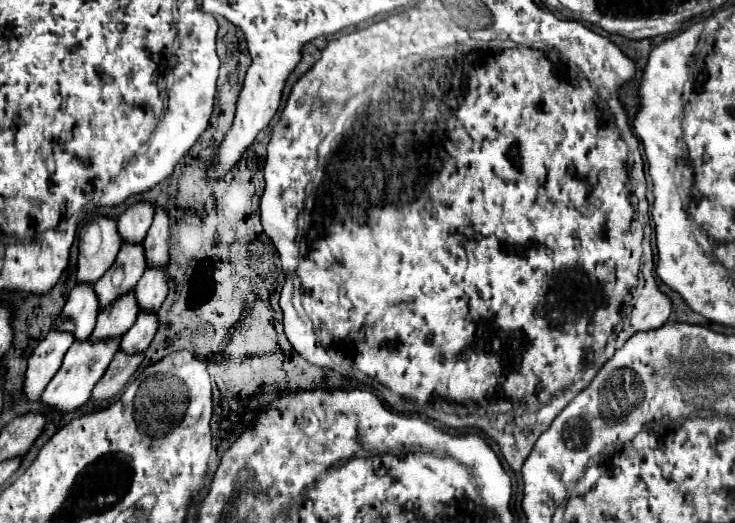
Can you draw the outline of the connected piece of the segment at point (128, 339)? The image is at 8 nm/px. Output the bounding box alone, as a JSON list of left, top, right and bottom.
[120,311,160,353]

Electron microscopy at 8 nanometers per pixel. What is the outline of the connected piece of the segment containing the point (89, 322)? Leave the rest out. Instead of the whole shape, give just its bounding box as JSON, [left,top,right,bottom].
[54,283,100,339]

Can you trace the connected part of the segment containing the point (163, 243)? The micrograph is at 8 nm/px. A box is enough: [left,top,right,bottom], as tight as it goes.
[144,207,170,265]

